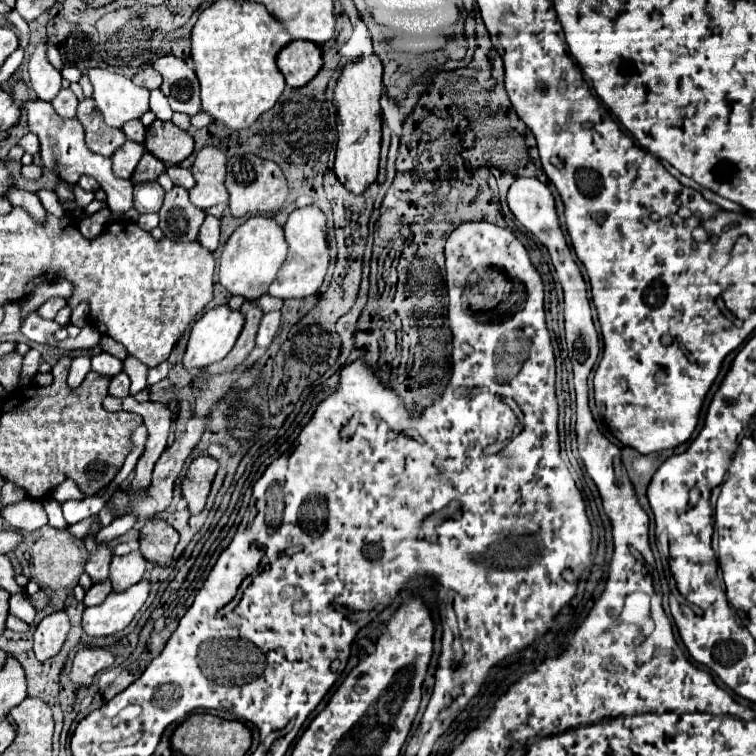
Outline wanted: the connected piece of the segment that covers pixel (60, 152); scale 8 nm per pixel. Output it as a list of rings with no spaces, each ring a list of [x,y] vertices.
[[[16,80],[16,84],[14,84],[14,98],[20,100],[22,108],[28,112],[30,132],[38,134],[38,138],[40,138],[40,156],[42,156],[42,162],[44,162],[46,168],[54,170],[62,180],[66,180],[70,184],[76,184],[80,180],[80,176],[92,176],[100,182],[102,190],[106,192],[106,200],[110,204],[112,212],[126,214],[126,210],[132,208],[134,182],[114,176],[110,158],[102,158],[102,156],[90,154],[90,150],[86,150],[84,130],[82,130],[82,124],[76,118],[62,118],[54,112],[54,108],[48,102],[28,98],[28,90],[20,80]]]

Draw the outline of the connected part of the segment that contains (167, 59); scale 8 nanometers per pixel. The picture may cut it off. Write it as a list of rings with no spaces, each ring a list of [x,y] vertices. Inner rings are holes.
[[[168,54],[168,56],[158,58],[152,66],[164,78],[160,90],[168,98],[174,112],[194,116],[202,110],[198,78],[196,78],[194,70],[182,58]]]

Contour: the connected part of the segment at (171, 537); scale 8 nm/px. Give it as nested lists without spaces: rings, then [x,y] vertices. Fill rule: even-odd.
[[[152,518],[140,530],[140,552],[152,564],[170,566],[176,544],[178,532],[164,520]]]

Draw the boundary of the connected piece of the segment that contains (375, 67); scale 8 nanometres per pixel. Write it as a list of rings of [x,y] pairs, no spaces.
[[[364,56],[354,64],[344,66],[342,76],[338,78],[334,90],[334,104],[338,108],[338,148],[336,148],[336,162],[334,172],[338,180],[344,184],[346,190],[352,194],[364,194],[378,176],[378,162],[380,162],[380,142],[382,142],[382,112],[380,112],[380,98],[382,98],[382,62],[378,56]]]

